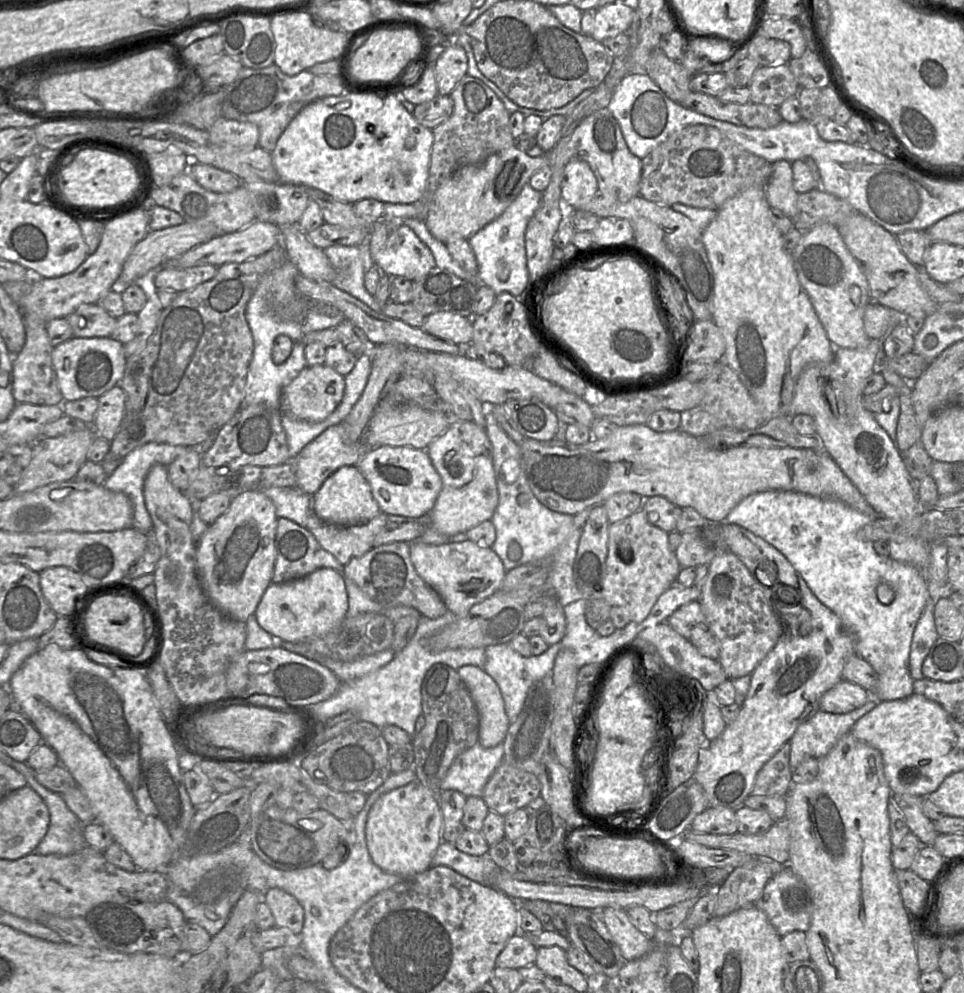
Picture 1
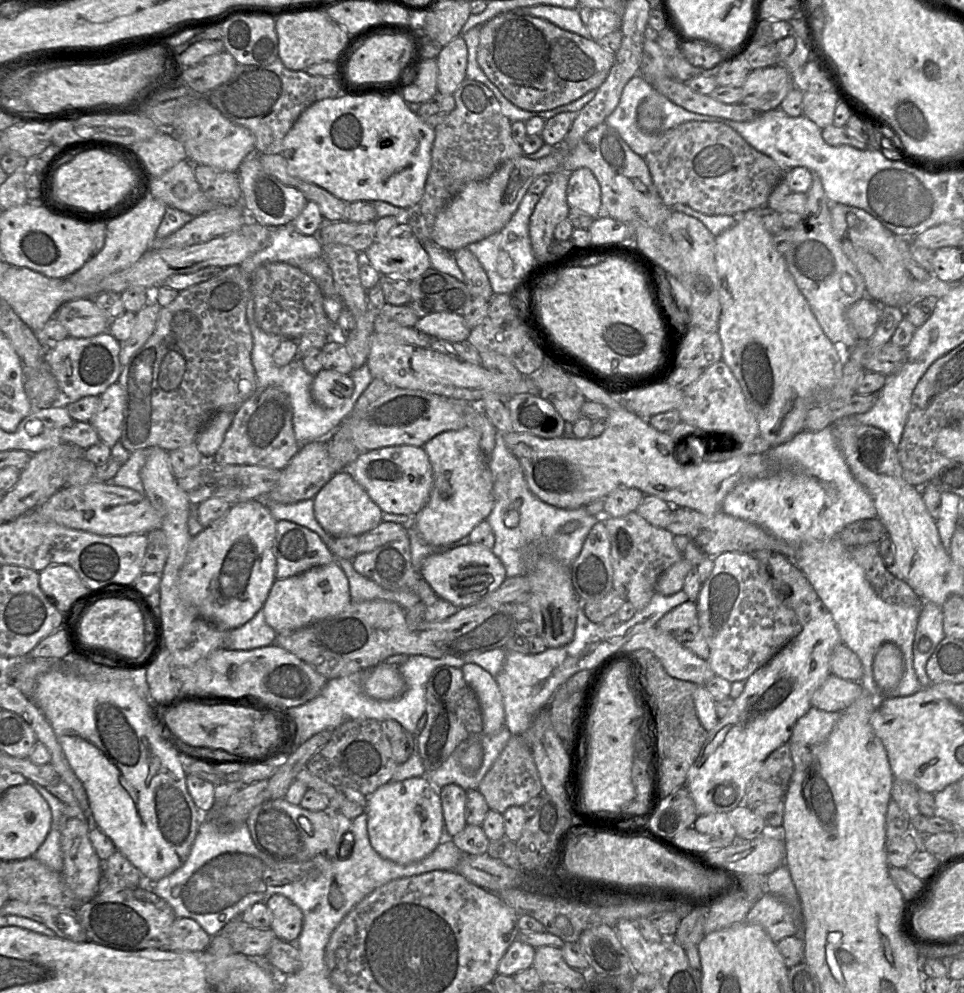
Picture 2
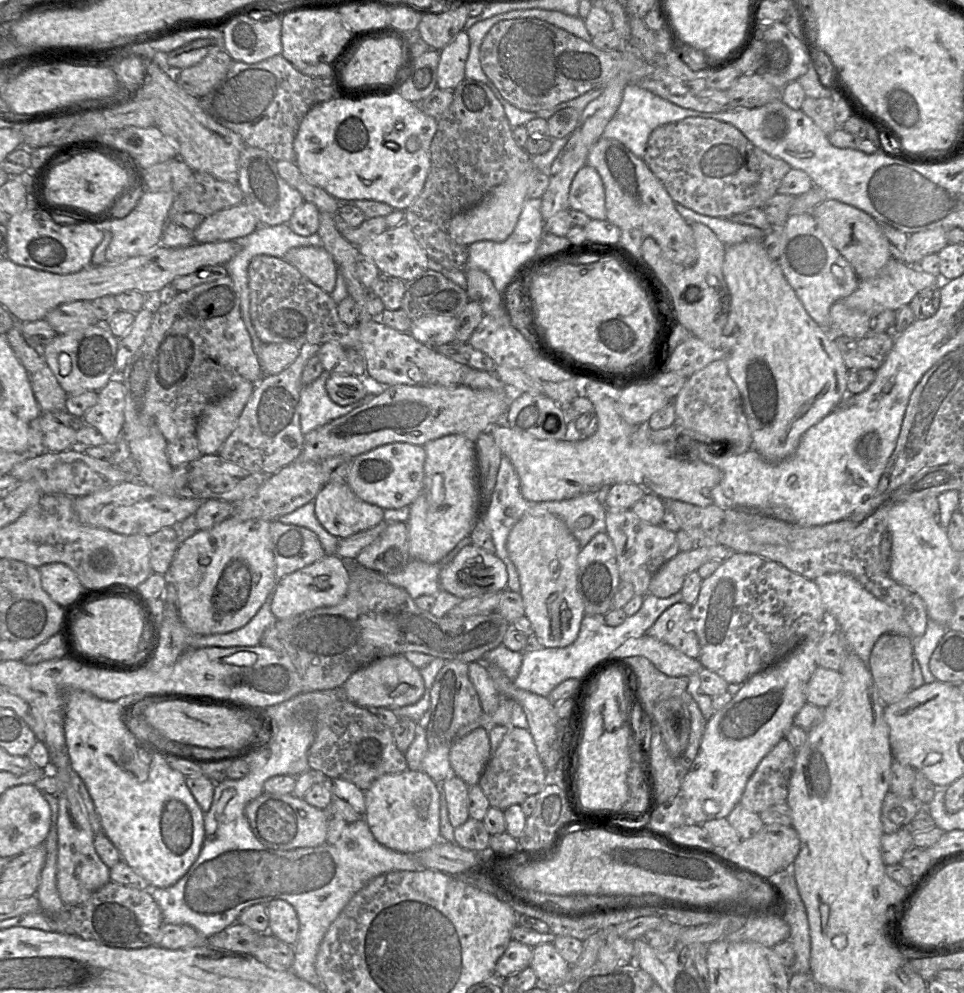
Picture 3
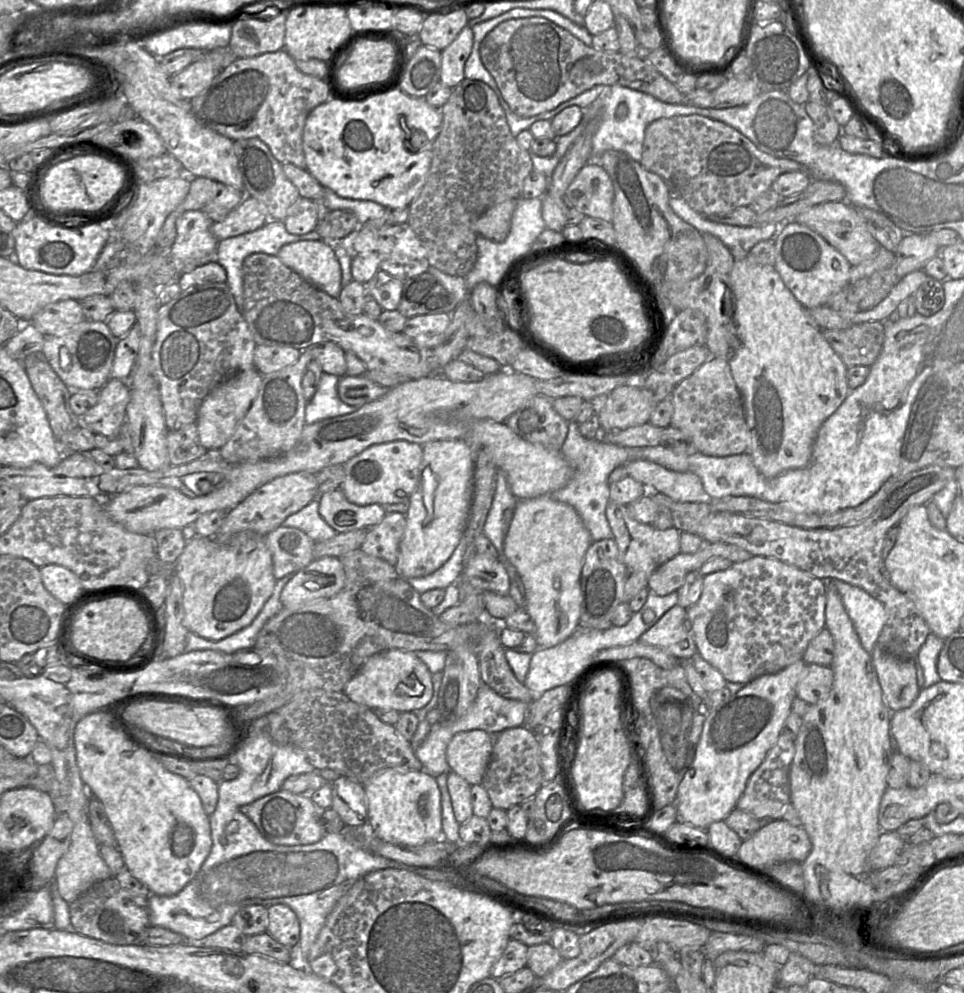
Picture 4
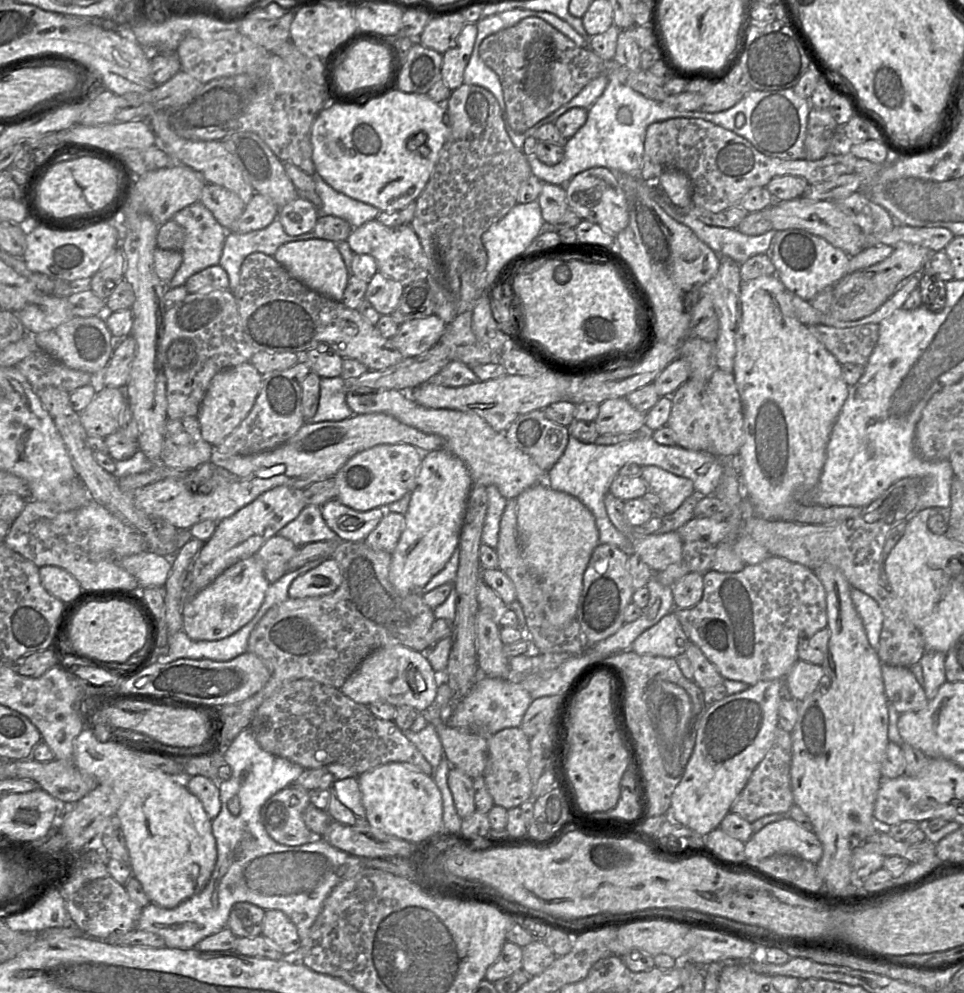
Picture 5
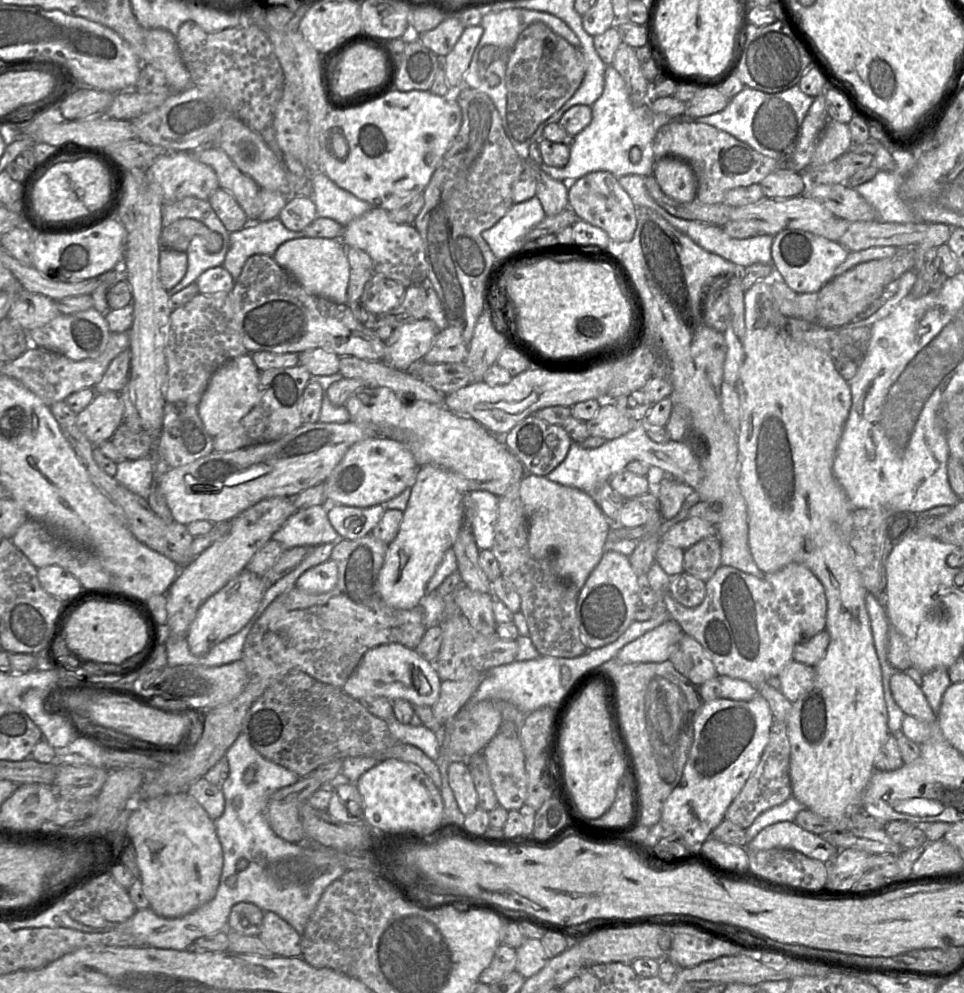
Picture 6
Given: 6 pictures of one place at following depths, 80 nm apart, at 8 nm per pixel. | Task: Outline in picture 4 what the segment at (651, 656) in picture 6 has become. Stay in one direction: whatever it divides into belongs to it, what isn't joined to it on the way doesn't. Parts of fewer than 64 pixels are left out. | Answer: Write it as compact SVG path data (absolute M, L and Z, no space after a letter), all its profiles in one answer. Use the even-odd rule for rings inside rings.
M676 604L665 612L662 617L638 641L656 646L679 660L691 660L697 653L695 641L685 628L688 620L687 609Z

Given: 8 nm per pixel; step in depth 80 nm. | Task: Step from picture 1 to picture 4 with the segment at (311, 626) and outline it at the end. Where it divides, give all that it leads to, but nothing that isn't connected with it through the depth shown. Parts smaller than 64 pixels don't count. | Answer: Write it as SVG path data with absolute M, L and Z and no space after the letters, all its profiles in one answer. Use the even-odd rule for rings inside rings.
M338 557L314 559L307 567L294 573L283 588L283 607L295 607L309 601L331 598L345 585L345 572Z

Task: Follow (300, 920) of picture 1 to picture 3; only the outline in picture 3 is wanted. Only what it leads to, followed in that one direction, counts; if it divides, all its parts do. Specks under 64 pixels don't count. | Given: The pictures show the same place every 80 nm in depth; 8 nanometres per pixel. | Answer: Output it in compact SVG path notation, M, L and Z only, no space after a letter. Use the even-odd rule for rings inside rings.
M272 900L266 904L271 935L288 945L294 945L299 933L299 919L292 905L285 900Z

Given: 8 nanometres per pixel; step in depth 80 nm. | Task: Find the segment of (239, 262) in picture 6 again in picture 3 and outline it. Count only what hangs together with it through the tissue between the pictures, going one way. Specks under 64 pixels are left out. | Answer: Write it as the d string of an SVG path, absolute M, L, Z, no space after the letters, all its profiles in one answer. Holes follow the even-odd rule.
M280 224L276 226L260 225L253 233L241 237L237 240L229 240L229 241L236 241L239 244L239 251L225 266L238 292L240 299L241 316L245 324L245 327L252 339L253 350L258 356L261 353L264 343L258 337L254 329L254 326L252 325L250 317L250 289L249 289L248 267L251 260L258 255L268 255L283 259L287 251L290 250L291 248L307 247L307 246L323 247L323 242L318 233L315 233L310 236L301 236L293 232L292 229L288 226L288 224Z

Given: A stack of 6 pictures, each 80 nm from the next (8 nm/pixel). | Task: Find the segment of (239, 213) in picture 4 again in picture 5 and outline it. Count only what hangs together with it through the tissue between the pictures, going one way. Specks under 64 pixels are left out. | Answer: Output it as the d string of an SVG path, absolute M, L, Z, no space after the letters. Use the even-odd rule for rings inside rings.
M254 193L242 215L234 221L227 232L244 234L270 225L279 214L280 208L265 195Z

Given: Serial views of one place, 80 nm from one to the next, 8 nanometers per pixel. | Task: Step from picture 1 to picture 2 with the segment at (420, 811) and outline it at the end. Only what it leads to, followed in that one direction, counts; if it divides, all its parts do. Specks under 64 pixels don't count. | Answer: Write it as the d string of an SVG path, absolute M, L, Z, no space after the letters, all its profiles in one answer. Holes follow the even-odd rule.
M426 776L388 782L368 796L367 832L372 848L397 864L422 860L442 843L446 833L439 790Z

